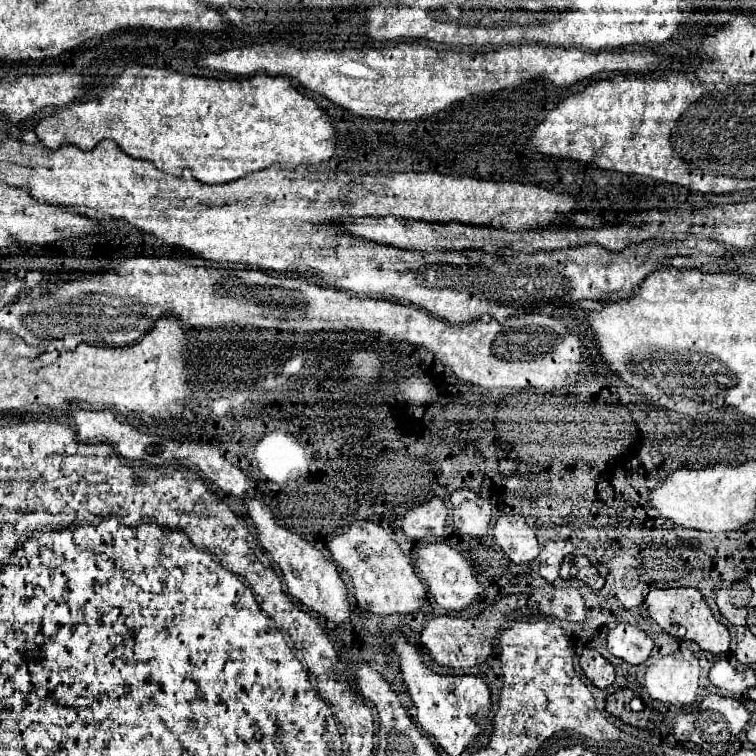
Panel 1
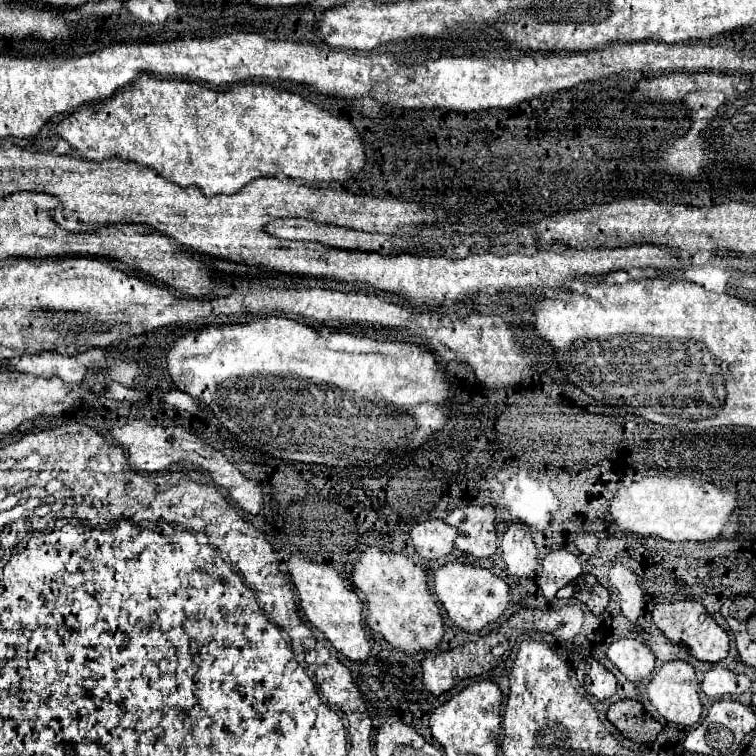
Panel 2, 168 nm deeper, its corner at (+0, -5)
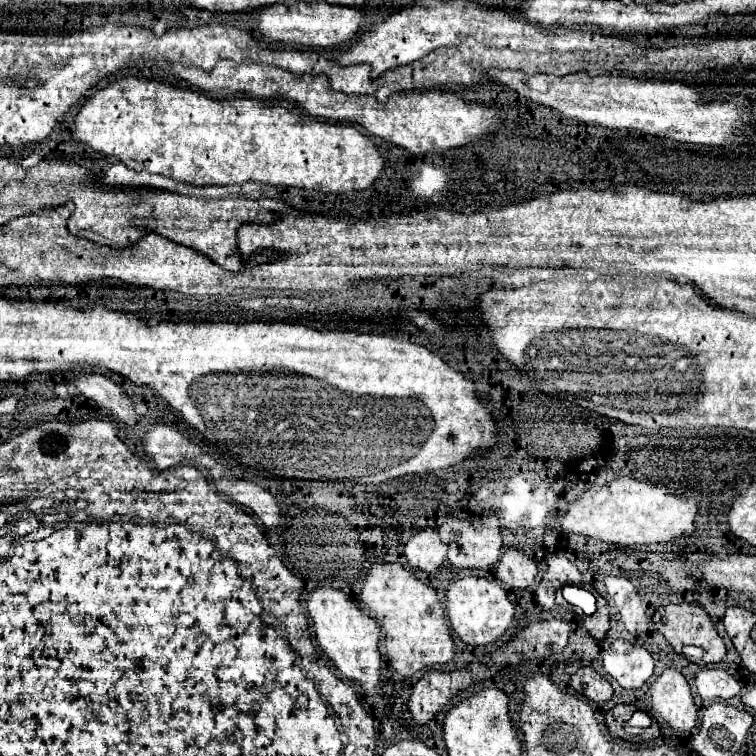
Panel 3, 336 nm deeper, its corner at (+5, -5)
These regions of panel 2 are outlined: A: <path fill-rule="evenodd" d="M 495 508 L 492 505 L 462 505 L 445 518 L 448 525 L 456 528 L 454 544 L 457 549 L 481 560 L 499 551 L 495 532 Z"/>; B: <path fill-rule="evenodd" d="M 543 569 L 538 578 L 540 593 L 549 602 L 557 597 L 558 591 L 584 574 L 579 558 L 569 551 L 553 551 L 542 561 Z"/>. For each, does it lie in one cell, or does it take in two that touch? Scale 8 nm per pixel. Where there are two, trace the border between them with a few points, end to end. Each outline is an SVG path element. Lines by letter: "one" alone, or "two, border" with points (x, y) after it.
A: one
B: one

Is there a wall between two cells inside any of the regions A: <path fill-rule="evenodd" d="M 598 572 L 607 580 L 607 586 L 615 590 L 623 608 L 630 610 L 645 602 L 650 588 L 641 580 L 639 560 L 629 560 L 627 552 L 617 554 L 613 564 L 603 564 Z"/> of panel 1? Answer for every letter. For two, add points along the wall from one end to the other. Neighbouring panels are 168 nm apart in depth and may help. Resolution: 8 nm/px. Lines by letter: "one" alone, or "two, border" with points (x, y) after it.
A: one

